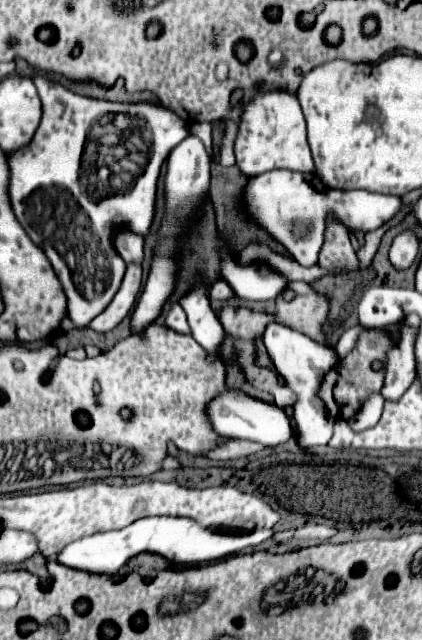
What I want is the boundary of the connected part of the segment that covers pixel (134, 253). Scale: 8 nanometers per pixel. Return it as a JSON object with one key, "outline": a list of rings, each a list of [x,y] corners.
{"outline":[[[120,230],[114,236],[114,248],[126,262],[142,262],[142,246],[144,238],[140,234],[132,234],[132,230]]]}

